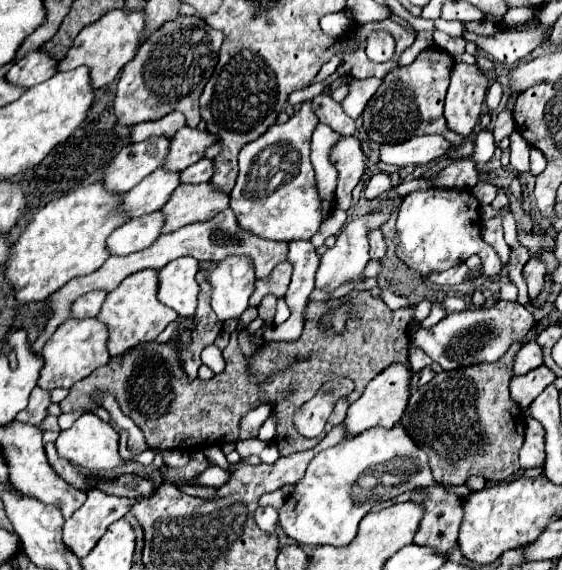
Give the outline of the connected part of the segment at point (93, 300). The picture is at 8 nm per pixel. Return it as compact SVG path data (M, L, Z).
M91 290L91 292L87 292L85 296L81 296L81 298L77 298L77 300L73 302L71 314L73 314L75 318L97 316L99 310L101 310L101 304L103 304L103 300L105 300L105 296L107 296L107 292L103 292L103 290Z

